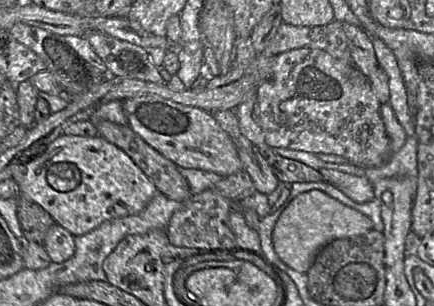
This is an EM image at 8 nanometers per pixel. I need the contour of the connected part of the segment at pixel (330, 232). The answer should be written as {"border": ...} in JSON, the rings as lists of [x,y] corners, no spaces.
{"border":[[[319,190],[299,194],[279,216],[272,231],[272,244],[278,257],[297,272],[306,273],[316,255],[329,242],[360,236],[373,229],[372,220]]]}

